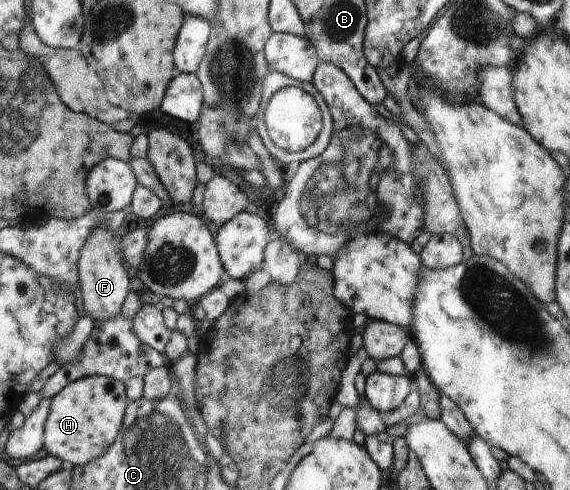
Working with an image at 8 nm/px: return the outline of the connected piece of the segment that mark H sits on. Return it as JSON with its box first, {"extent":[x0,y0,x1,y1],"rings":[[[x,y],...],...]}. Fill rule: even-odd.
{"extent":[44,375,128,467],"rings":[[[91,375],[69,381],[52,398],[50,413],[44,424],[45,450],[73,467],[99,458],[115,442],[128,401],[126,385],[120,380],[105,375]]]}

